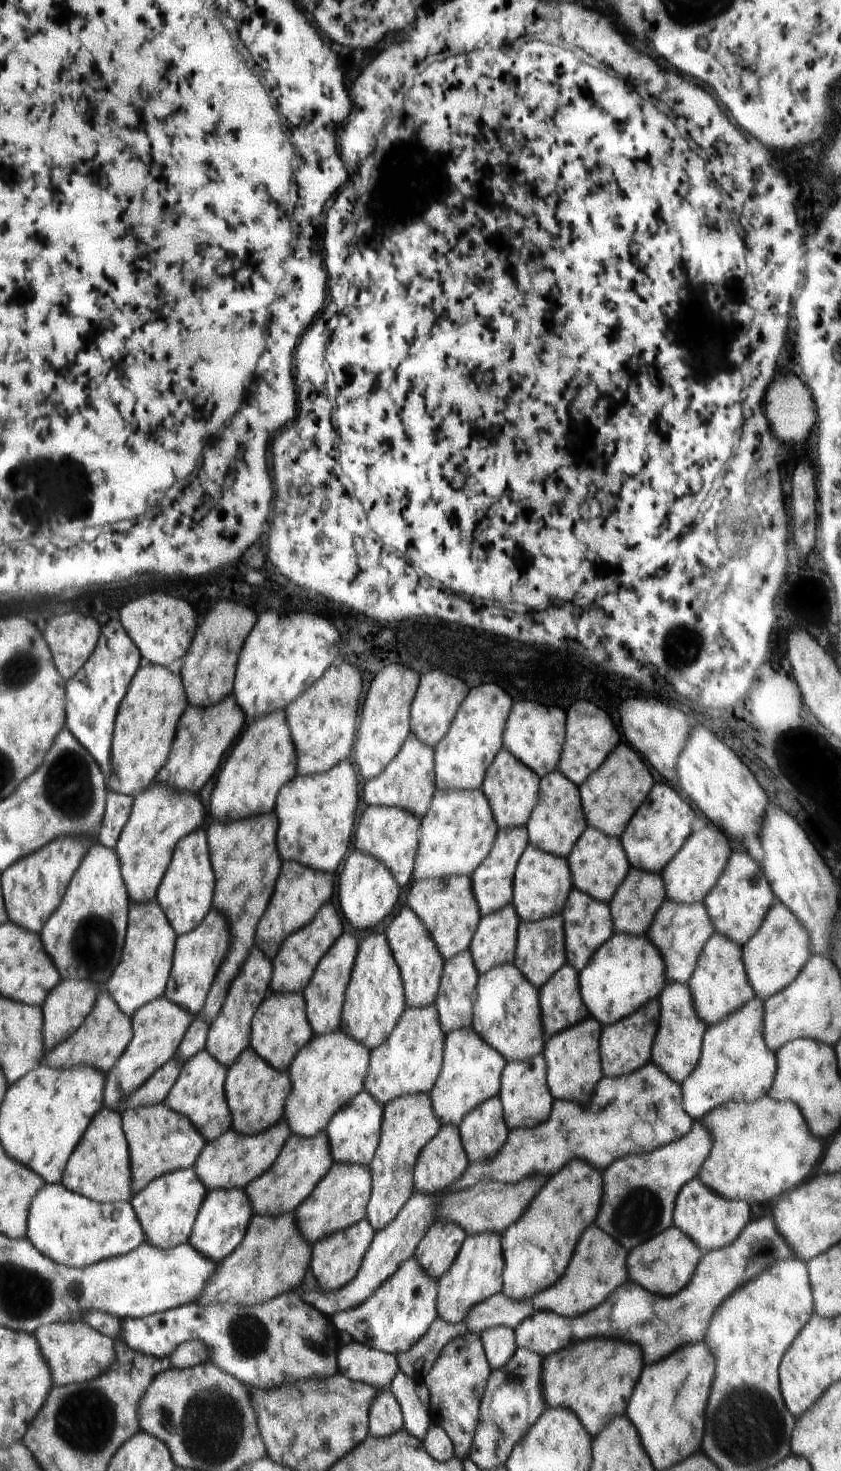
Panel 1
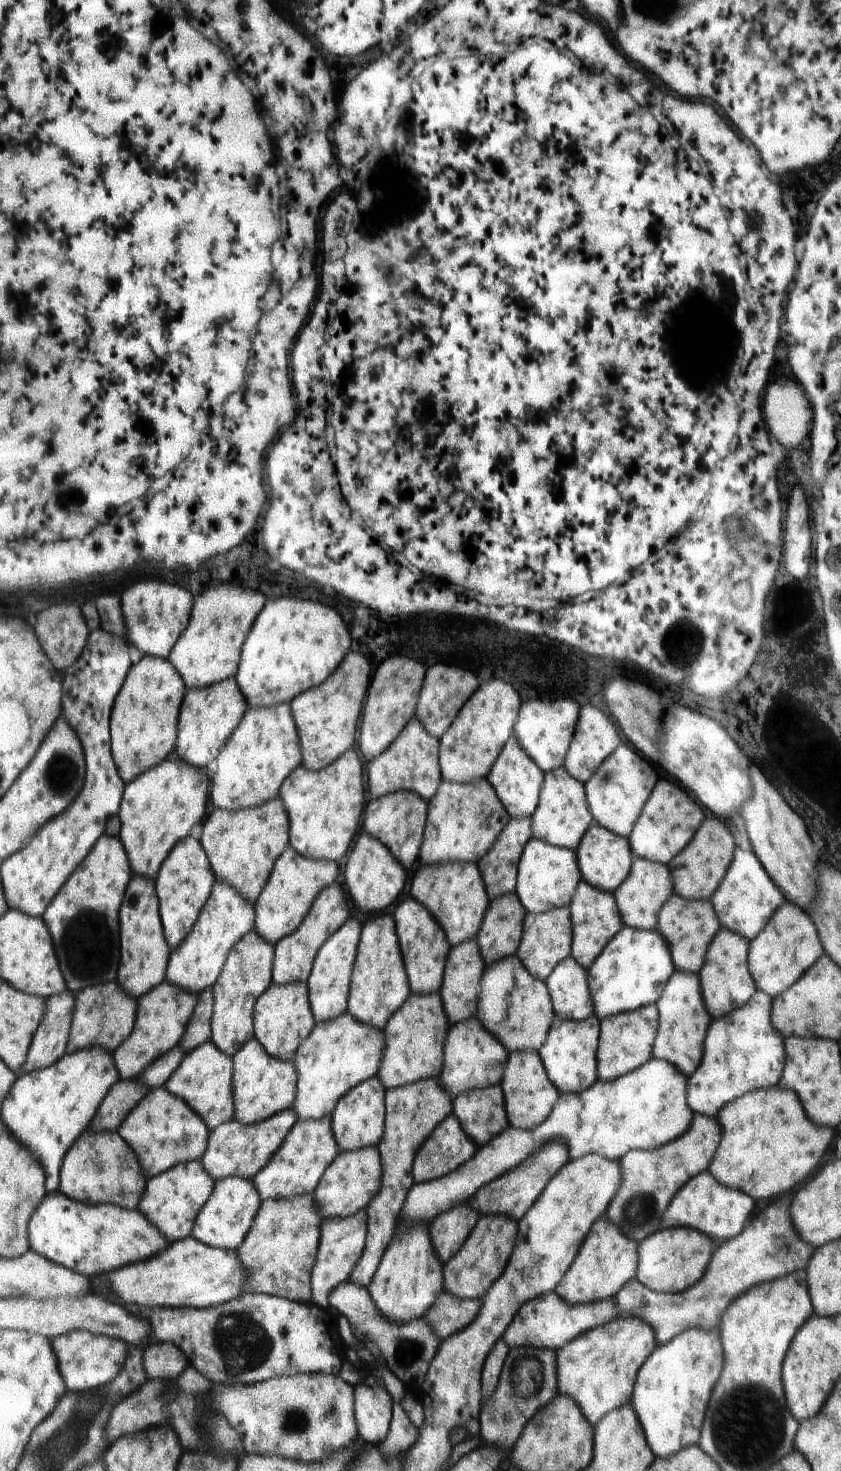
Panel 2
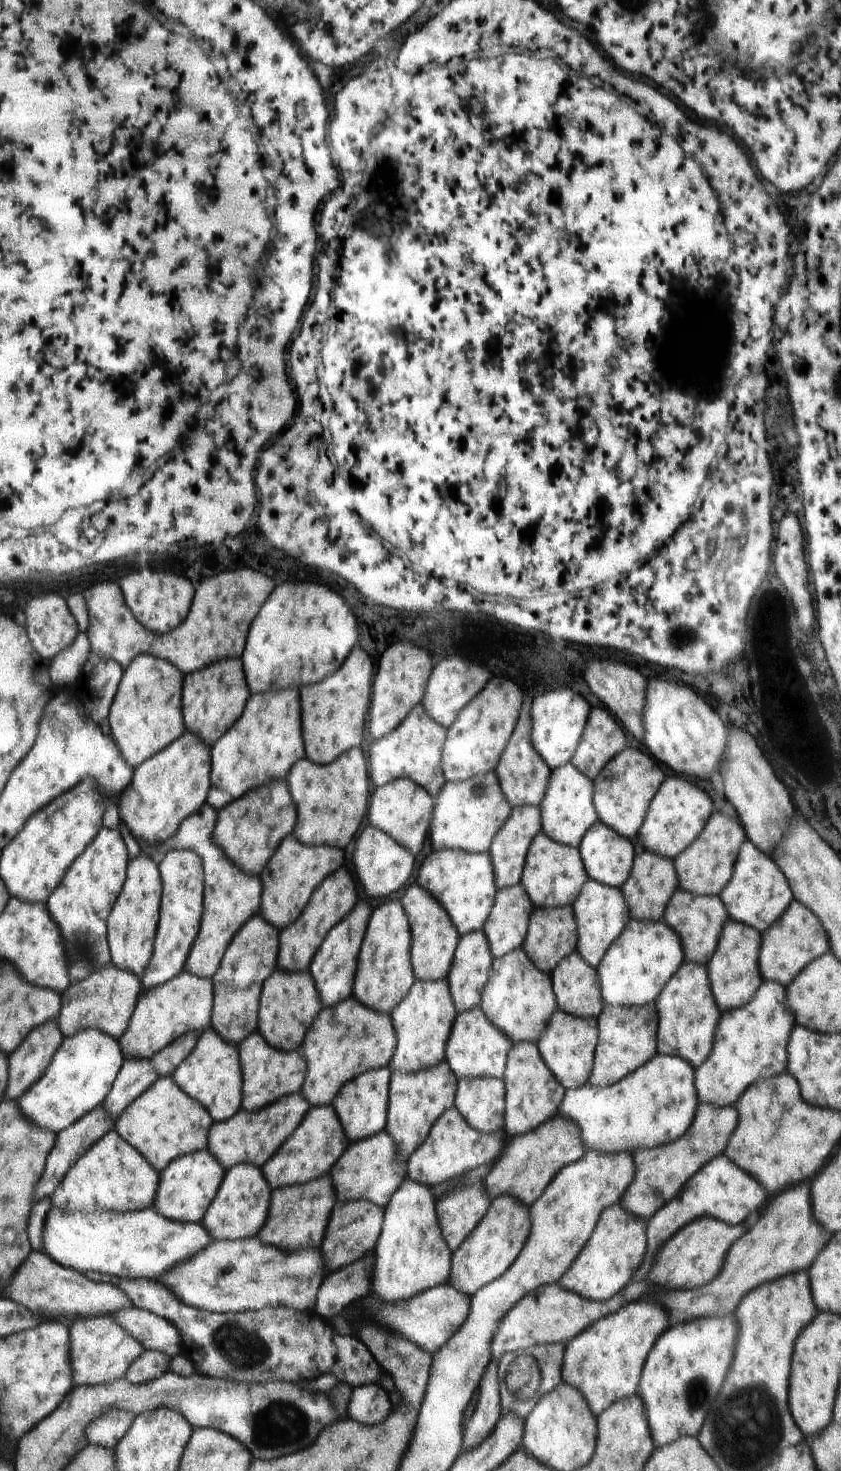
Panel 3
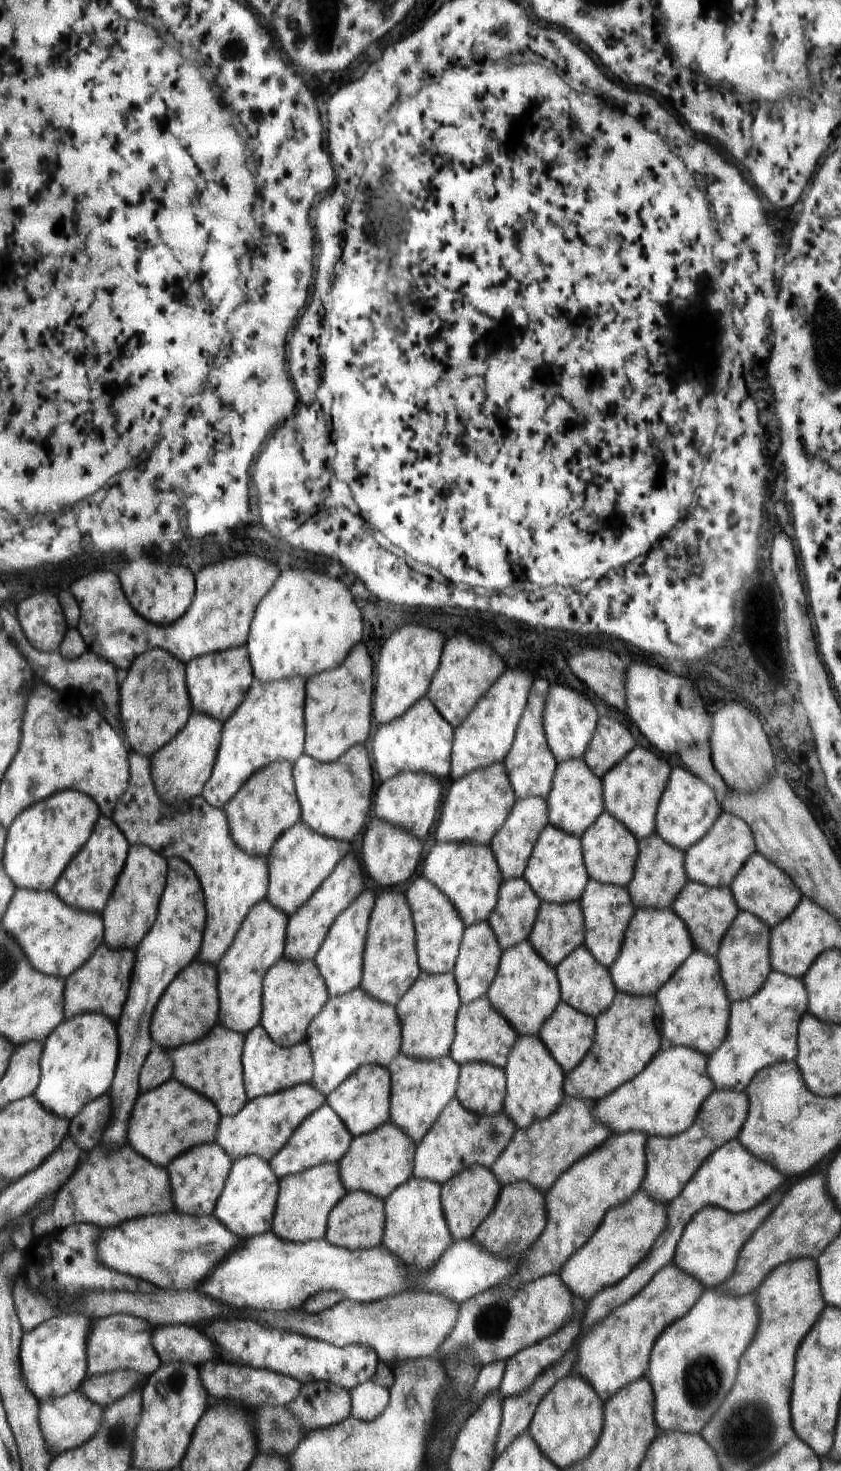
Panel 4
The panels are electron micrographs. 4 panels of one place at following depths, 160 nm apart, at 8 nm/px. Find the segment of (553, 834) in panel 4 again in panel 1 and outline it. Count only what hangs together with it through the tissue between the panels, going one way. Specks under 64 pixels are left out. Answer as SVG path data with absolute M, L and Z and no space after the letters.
M532 845L525 848L517 864L512 900L512 904L517 909L517 915L523 921L534 922L562 912L568 903L569 892L572 890L572 872L567 859L545 853Z

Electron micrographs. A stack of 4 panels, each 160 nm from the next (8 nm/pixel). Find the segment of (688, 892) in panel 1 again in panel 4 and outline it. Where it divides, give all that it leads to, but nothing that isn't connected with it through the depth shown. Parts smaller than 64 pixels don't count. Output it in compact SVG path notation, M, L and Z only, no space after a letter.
M724 812L718 815L706 836L691 846L685 856L686 874L690 881L712 887L729 887L738 871L757 850L753 830L743 818Z

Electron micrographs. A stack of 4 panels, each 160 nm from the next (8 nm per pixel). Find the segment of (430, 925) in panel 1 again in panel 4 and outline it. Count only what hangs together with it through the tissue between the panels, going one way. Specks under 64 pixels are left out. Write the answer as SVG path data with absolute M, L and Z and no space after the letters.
M438 843L436 846L428 846L428 852L423 860L421 873L432 881L456 906L458 914L464 922L465 928L486 921L494 910L500 899L500 888L504 882L501 868L497 863L496 854L489 845L472 845L471 843Z

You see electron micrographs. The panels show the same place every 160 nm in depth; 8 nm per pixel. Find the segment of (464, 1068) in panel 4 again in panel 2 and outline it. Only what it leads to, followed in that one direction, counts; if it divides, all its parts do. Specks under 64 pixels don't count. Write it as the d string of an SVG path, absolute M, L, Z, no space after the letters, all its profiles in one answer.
M499 1084L472 1089L453 1098L452 1114L457 1116L477 1148L482 1148L510 1126L504 1101L504 1092Z

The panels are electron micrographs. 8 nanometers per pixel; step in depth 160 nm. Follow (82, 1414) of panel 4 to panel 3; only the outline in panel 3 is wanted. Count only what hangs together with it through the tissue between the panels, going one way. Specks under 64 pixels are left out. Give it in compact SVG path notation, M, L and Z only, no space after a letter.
M117 1408L106 1411L85 1428L88 1445L114 1449L128 1432L135 1416L134 1413Z

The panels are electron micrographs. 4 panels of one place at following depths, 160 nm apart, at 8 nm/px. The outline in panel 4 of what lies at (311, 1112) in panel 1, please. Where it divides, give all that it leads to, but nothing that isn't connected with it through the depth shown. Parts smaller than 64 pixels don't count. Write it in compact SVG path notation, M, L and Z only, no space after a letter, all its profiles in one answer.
M358 987L349 993L333 996L307 1028L306 1043L312 1049L314 1072L310 1084L316 1086L326 1098L362 1065L380 1065L388 1068L389 1064L401 1052L403 1042L402 1024L397 1009L382 1001L374 1000Z

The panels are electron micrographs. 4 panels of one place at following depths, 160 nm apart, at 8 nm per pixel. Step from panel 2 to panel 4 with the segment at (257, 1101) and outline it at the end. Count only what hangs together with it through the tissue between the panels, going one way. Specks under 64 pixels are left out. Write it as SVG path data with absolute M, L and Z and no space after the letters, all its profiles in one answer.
M261 1024L245 1035L243 1061L245 1088L250 1101L299 1084L310 1083L313 1078L313 1055L309 1044L302 1042L291 1047L282 1047L274 1042Z

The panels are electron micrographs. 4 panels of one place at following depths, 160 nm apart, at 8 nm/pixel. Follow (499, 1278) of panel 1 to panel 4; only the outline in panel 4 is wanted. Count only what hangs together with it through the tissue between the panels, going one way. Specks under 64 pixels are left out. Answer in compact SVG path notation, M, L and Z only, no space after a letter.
M528 1181L502 1186L497 1206L484 1220L472 1240L478 1242L482 1249L488 1248L490 1253L498 1257L518 1257L537 1242L548 1224L548 1210L546 1210L546 1196L536 1186Z

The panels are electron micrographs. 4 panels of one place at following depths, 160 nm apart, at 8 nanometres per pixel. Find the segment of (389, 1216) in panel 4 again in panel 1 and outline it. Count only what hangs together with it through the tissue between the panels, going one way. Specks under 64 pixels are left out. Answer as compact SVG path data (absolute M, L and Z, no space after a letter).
M413 1256L401 1264L396 1274L386 1279L373 1295L353 1309L331 1317L339 1331L348 1332L360 1344L396 1356L418 1342L438 1318L438 1281L421 1268Z

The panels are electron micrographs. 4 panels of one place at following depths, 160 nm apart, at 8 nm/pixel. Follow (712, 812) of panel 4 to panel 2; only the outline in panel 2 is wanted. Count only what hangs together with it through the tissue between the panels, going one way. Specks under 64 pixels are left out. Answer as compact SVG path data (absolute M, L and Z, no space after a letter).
M658 780L648 800L633 826L628 840L633 849L634 858L642 858L654 863L667 865L694 838L694 832L704 820L702 808L688 798L688 794L670 784L668 780Z

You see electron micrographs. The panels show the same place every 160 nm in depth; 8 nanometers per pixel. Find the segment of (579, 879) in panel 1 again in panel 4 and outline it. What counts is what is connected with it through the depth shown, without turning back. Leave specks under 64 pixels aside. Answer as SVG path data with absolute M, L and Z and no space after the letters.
M604 812L596 823L586 829L580 839L589 877L602 884L628 887L633 880L640 856L640 842L634 832L609 812Z

